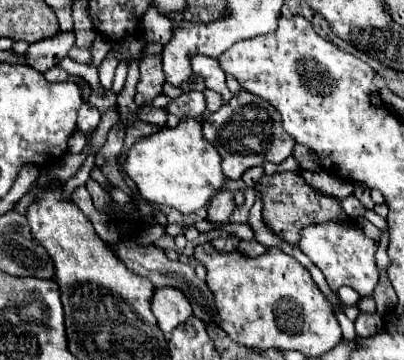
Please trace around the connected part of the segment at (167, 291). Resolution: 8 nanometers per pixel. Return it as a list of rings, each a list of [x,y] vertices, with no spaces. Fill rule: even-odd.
[[[162,287],[162,289],[154,291],[152,313],[156,315],[158,327],[162,329],[168,342],[172,335],[172,329],[176,325],[184,323],[192,315],[192,309],[190,309],[190,303],[186,301],[184,293],[178,293],[178,289]]]

